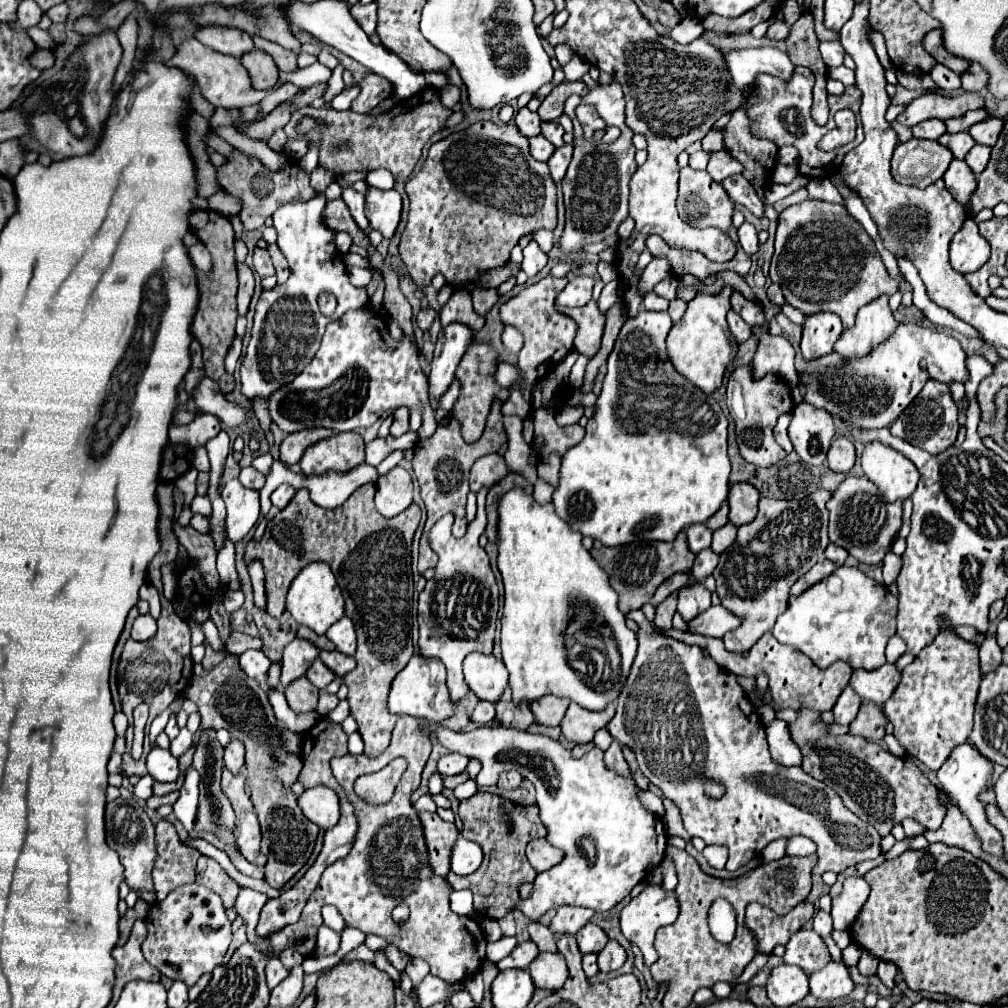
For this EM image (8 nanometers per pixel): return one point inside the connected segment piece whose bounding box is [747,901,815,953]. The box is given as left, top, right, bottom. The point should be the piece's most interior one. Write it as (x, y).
(770, 930)

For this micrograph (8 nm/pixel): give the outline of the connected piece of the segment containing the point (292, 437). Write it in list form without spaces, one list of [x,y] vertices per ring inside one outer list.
[[[315,427],[315,429],[303,429],[303,431],[297,431],[297,433],[289,433],[285,437],[285,441],[281,443],[281,461],[287,463],[287,465],[293,465],[293,463],[299,463],[303,451],[321,441],[321,439],[327,439],[331,437],[333,431],[327,431],[323,427]]]

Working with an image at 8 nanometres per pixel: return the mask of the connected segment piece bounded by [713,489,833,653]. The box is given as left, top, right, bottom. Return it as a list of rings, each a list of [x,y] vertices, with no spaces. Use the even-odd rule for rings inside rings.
[[[817,489],[799,501],[763,497],[759,501],[759,513],[755,521],[739,527],[737,543],[733,543],[733,547],[719,557],[719,565],[713,571],[713,577],[717,579],[717,595],[727,611],[743,619],[735,631],[723,637],[727,651],[747,653],[763,633],[771,631],[777,615],[787,607],[791,585],[817,561],[825,559],[823,551],[829,545],[829,511],[825,503],[831,499],[831,495],[833,493],[827,489]],[[759,535],[783,535],[783,545],[763,543],[759,541]],[[779,565],[785,565],[785,573],[779,569]]]

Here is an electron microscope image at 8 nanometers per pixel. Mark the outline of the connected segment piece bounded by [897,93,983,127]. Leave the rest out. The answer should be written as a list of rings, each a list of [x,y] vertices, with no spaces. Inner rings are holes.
[[[923,93],[917,99],[913,99],[903,115],[899,115],[899,123],[913,127],[925,119],[951,119],[951,117],[961,117],[969,109],[979,109],[983,107],[983,99],[977,97],[975,93],[959,93],[955,97],[945,97],[945,95],[935,95],[935,93]]]

